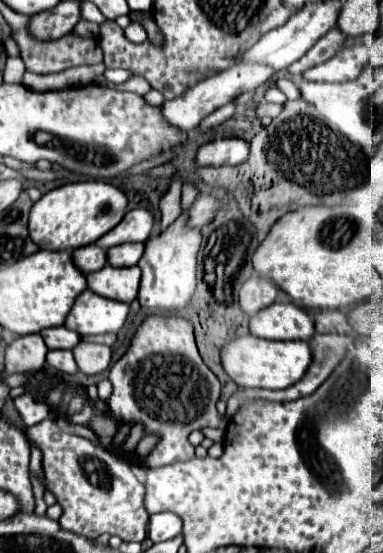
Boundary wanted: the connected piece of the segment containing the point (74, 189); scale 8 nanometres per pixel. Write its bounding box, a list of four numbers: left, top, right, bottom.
[29,180,127,250]

